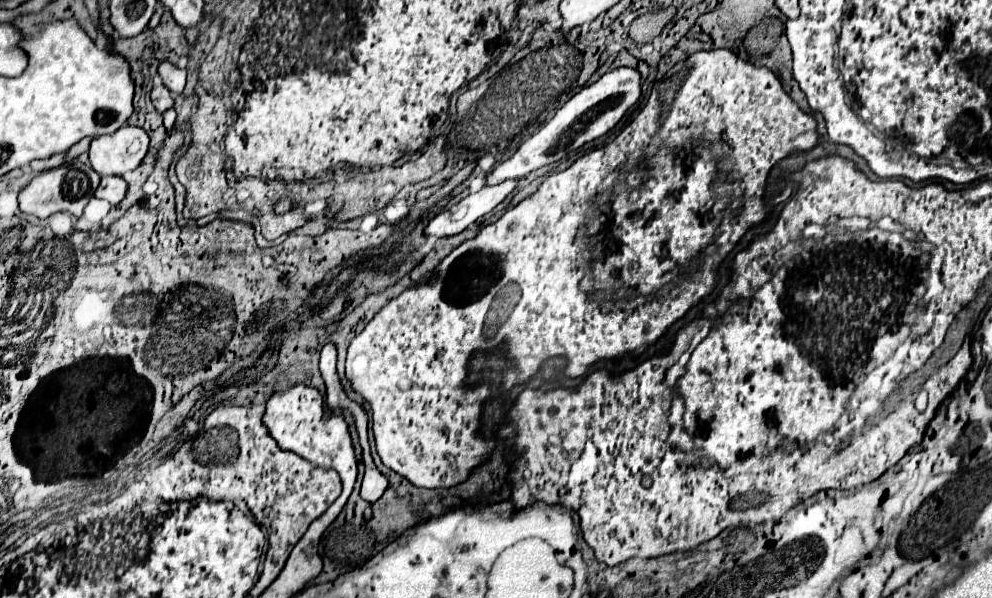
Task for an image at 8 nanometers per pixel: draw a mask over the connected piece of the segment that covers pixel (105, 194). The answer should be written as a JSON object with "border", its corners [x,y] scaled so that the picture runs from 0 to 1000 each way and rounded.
{"border":[[[119,293],[101,296],[101,309],[99,309],[95,329],[97,333],[107,333],[111,343],[119,343],[125,333],[127,316],[129,316],[127,303],[123,296],[119,296]]]}

